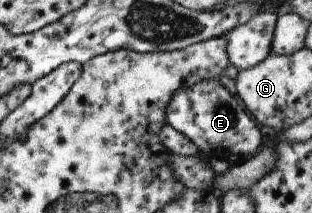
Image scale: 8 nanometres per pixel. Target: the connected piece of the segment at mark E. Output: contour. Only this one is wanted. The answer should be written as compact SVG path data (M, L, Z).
M219 79L202 80L174 94L166 108L166 123L196 144L201 155L221 158L232 166L244 164L259 152L263 140L253 117L238 99L220 84Z

